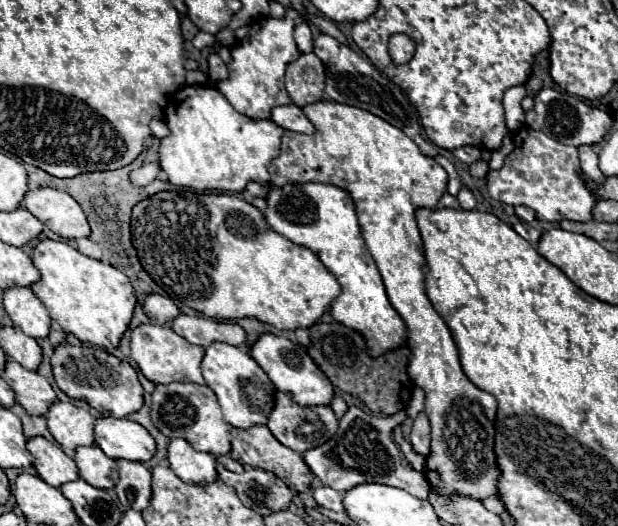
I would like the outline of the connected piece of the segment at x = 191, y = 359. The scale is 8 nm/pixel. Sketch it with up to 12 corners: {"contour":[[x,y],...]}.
{"contour":[[139,325],[131,357],[153,383],[203,385],[205,349],[169,325]]}

